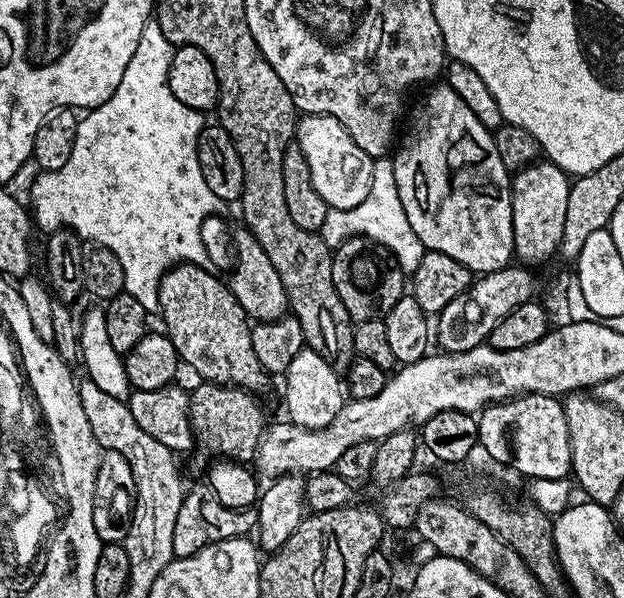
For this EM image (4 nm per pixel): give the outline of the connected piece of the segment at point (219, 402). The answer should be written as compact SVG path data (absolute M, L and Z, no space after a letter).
M211 382L197 383L196 389L188 392L188 417L195 443L212 458L227 458L241 462L255 461L258 442L264 436L266 419L253 393L244 388Z

